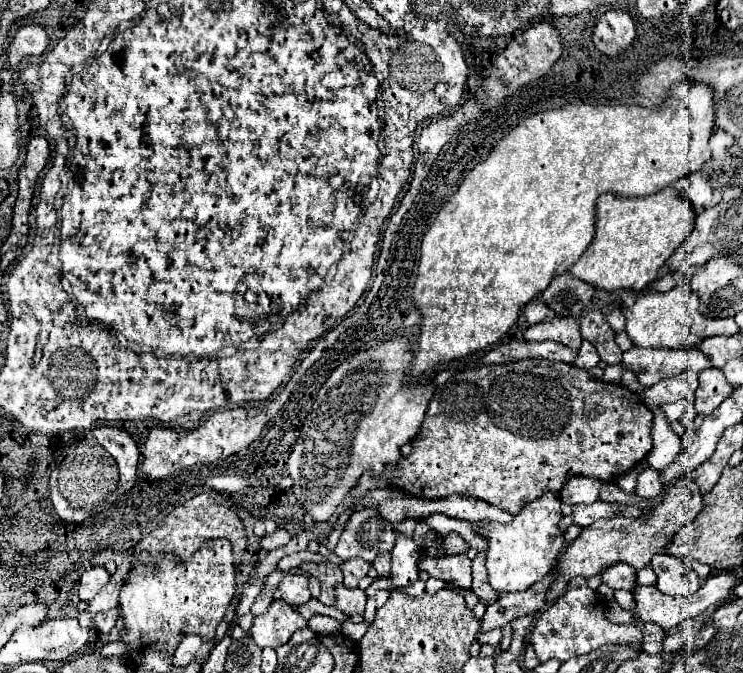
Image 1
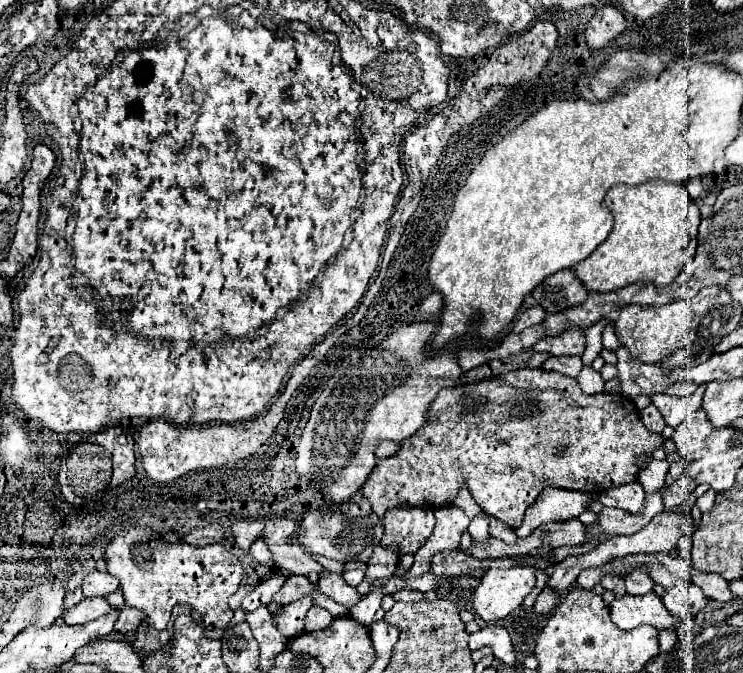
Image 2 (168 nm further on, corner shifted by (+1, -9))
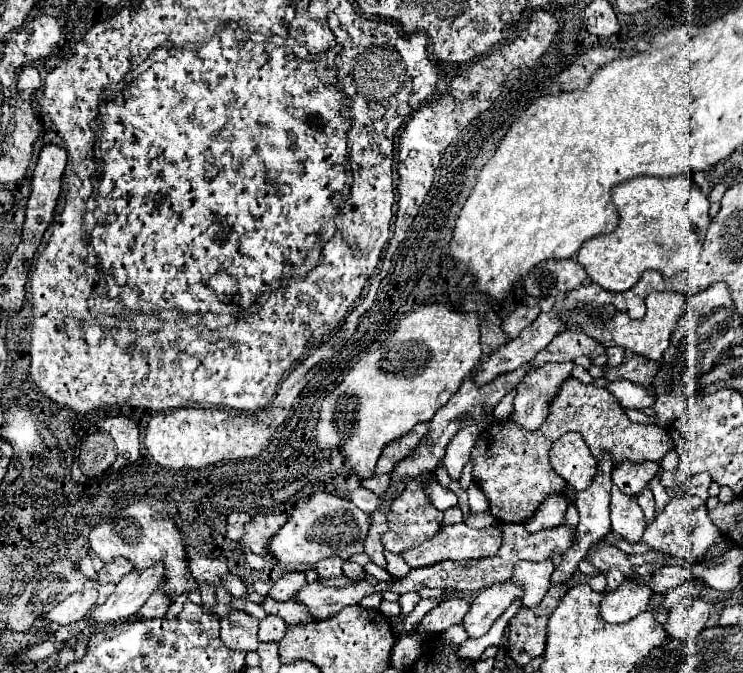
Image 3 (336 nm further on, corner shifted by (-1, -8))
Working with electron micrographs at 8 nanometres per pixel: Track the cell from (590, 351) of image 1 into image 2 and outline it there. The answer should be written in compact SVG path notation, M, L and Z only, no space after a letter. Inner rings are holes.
M558 356L558 358L550 358L542 364L544 370L550 370L550 372L560 372L560 374L566 374L566 376L572 376L576 378L582 370L582 360L578 356Z

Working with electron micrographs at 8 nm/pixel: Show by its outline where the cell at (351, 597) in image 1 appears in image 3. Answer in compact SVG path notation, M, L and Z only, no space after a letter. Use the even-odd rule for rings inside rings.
M338 555L322 559L316 563L318 575L342 575L342 559Z

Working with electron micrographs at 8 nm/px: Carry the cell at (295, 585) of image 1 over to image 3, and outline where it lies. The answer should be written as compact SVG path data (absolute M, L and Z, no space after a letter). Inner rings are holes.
M294 571L294 573L286 573L282 575L270 589L270 597L276 601L288 601L292 599L302 587L306 585L306 575L302 571Z

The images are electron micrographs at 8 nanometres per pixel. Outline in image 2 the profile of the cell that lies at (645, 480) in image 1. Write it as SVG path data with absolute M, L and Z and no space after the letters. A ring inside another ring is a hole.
M638 482L608 488L600 494L600 504L620 508L630 514L644 514L644 490Z

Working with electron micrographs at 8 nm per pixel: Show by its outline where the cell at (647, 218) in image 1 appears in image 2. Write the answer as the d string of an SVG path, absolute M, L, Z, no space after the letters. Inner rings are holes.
M650 180L638 186L624 186L624 184L612 186L604 202L612 210L614 230L588 258L578 262L574 268L576 276L584 282L584 286L590 292L612 292L634 282L652 282L656 286L668 286L678 274L678 270L694 258L696 246L698 246L696 236L698 236L698 226L702 216L684 184Z

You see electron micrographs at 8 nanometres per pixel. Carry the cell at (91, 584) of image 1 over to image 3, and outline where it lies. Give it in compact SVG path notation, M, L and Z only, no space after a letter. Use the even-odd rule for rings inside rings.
M117 557L102 567L102 571L98 573L98 583L100 585L108 585L108 583L119 583L125 575L134 569L132 563L128 563L128 559L124 557Z

